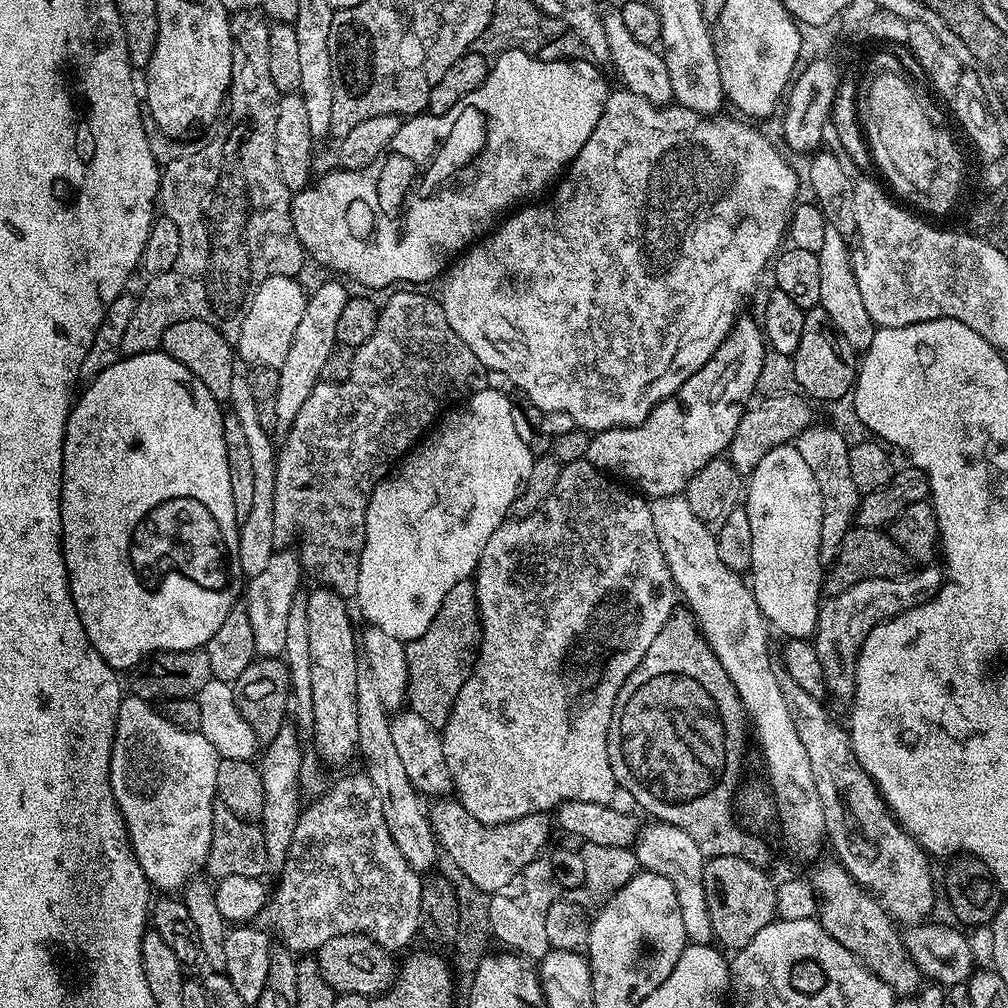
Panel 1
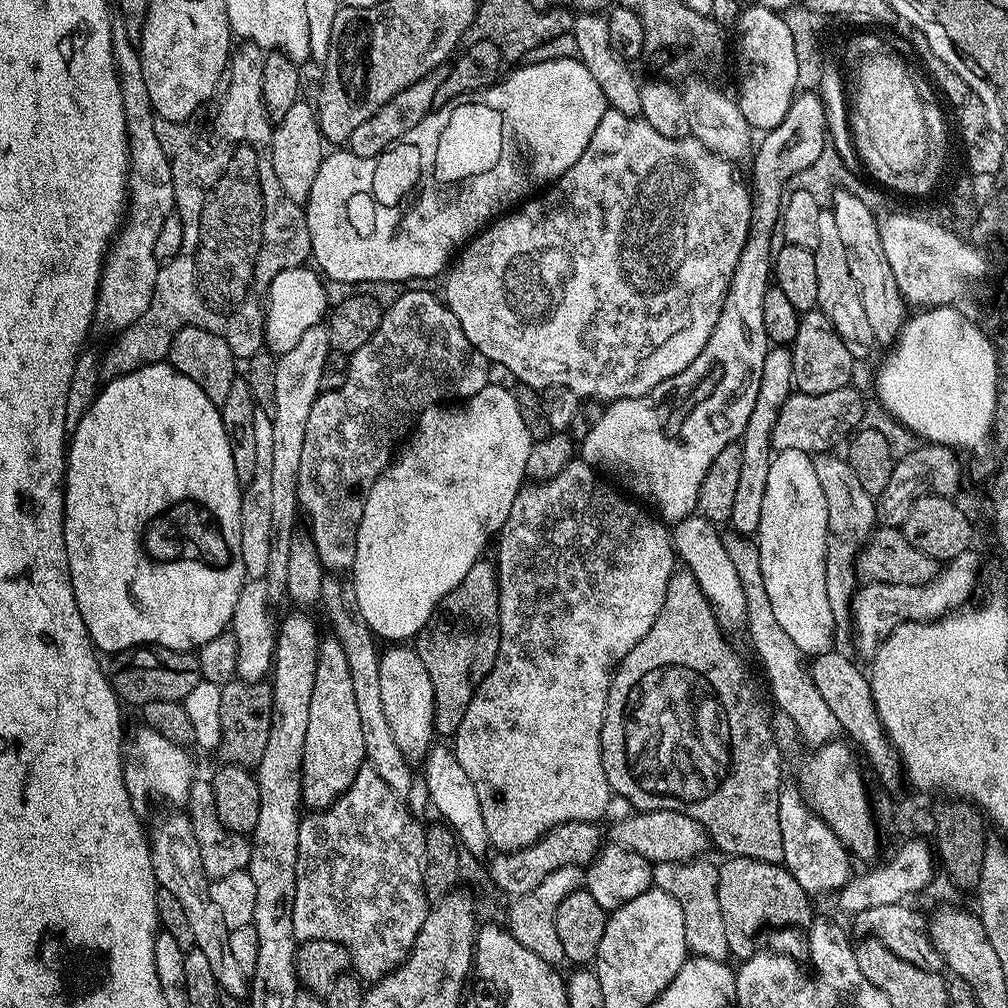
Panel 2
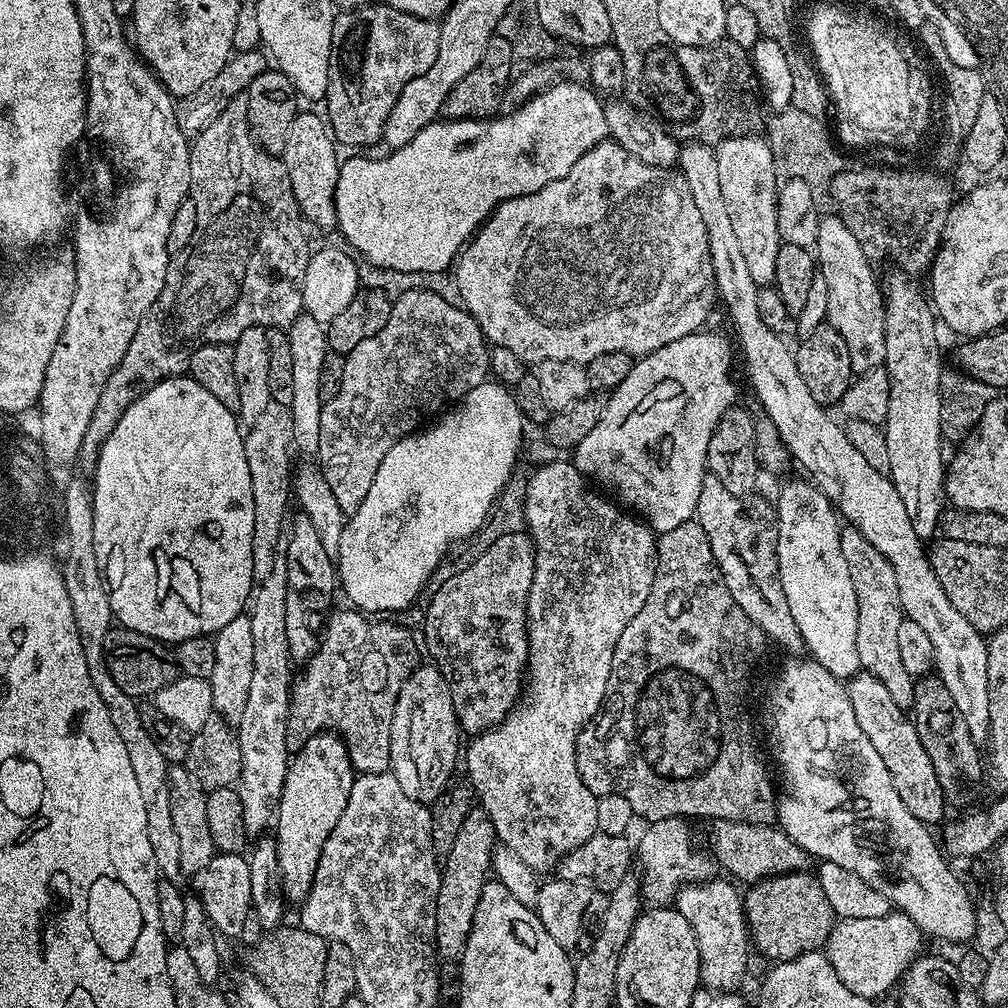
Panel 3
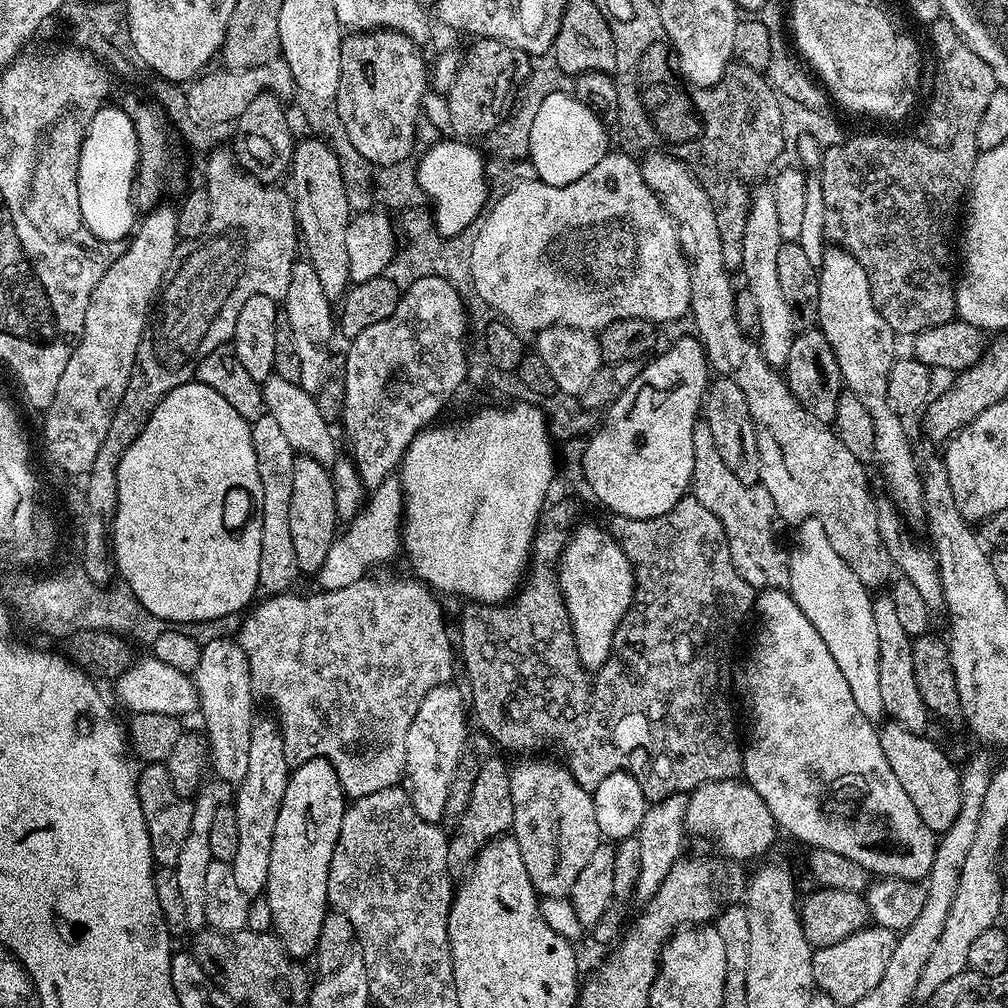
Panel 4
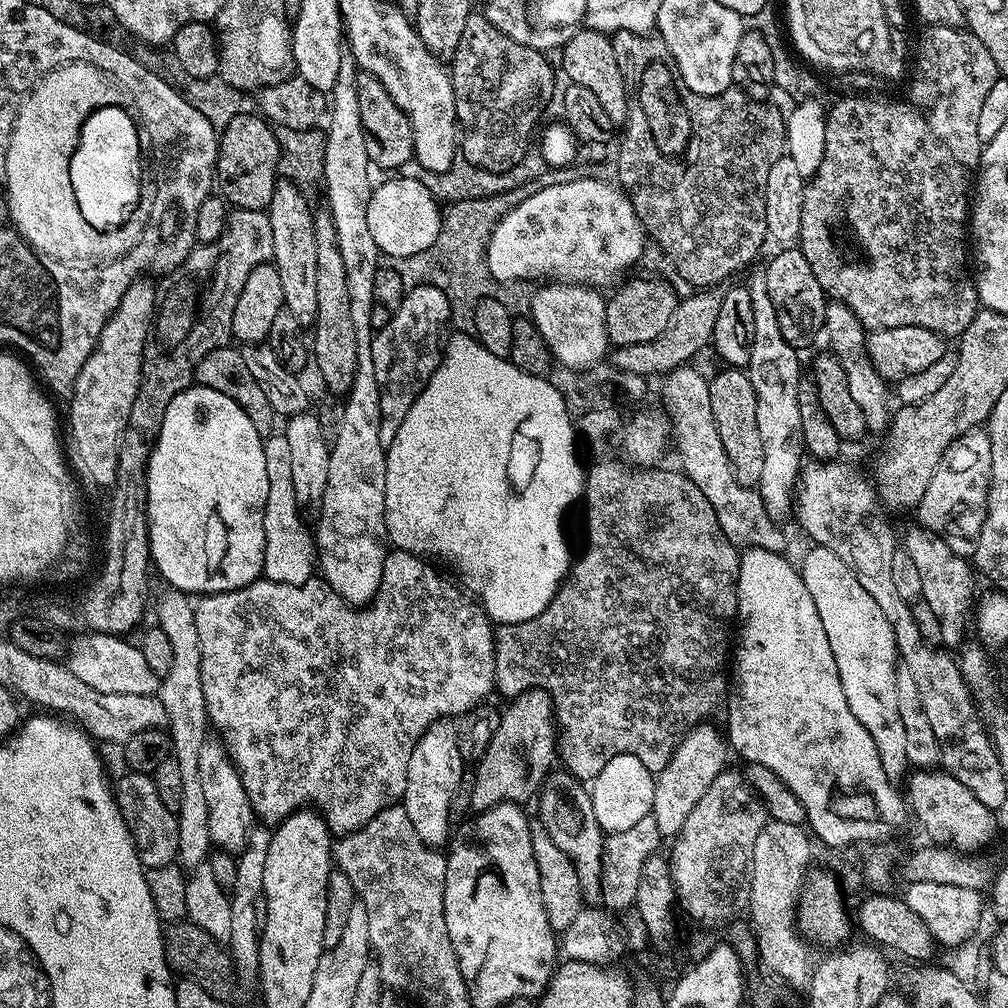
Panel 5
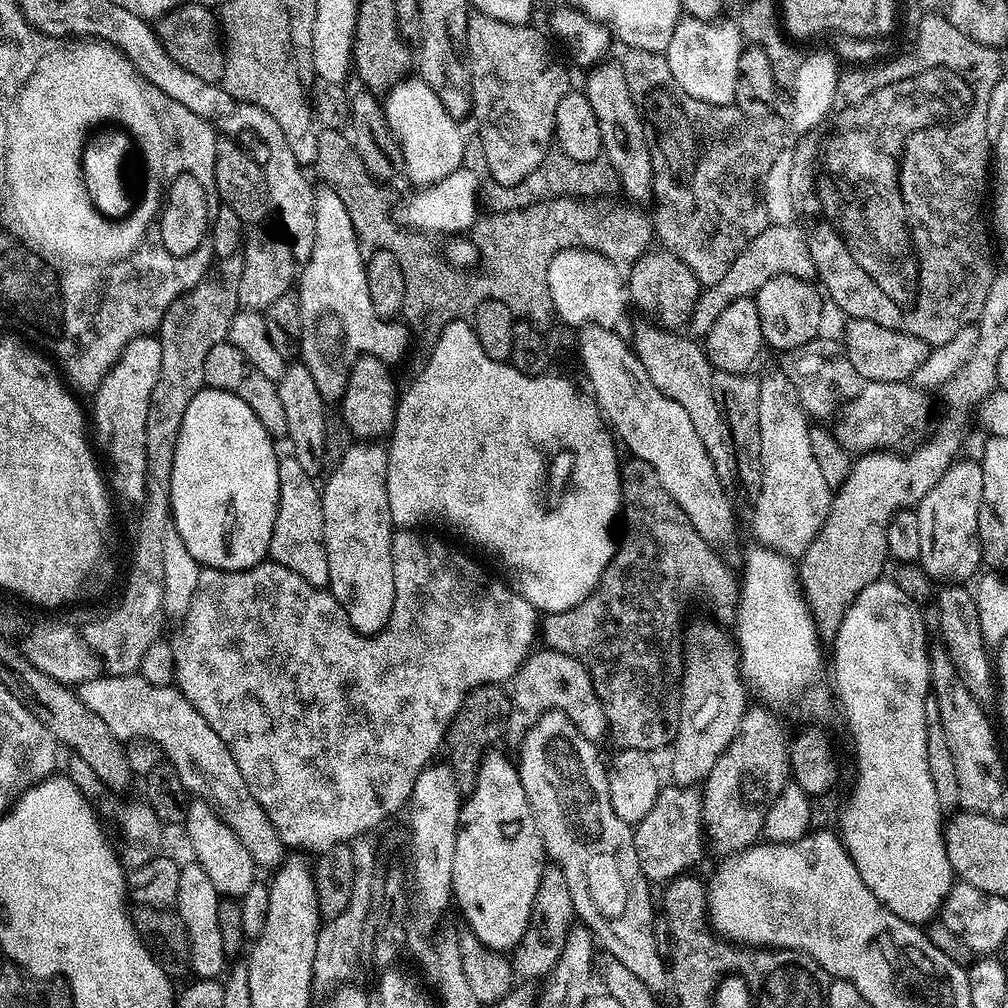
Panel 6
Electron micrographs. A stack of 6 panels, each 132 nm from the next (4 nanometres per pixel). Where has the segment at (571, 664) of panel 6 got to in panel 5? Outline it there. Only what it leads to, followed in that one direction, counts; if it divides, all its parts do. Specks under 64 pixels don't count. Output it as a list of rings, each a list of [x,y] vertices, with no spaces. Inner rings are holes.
[[[533,690],[515,697],[508,709],[500,712],[498,730],[486,746],[486,754],[475,765],[476,777],[472,780],[470,808],[473,813],[484,812],[499,804],[523,805],[541,791],[544,771],[558,748],[558,734],[554,725],[554,709],[539,691]]]

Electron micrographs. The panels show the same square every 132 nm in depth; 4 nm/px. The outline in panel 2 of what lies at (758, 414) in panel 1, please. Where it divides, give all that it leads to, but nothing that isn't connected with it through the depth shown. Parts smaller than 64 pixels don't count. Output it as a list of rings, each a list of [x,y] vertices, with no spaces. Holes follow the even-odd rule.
[[[856,386],[830,390],[830,394],[806,394],[793,391],[774,424],[772,447],[776,452],[787,448],[809,454],[824,454],[835,440],[847,441],[865,423],[864,396]]]

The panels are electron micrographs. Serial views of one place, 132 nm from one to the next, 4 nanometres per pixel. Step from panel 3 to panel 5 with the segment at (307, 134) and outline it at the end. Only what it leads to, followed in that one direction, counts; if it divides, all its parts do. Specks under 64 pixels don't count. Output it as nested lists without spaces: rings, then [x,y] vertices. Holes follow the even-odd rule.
[[[328,210],[317,211],[313,218],[315,245],[318,252],[317,286],[318,286],[318,308],[314,323],[316,337],[311,337],[310,352],[314,357],[314,368],[320,371],[324,384],[329,393],[346,394],[354,382],[356,363],[358,362],[358,346],[355,344],[353,319],[350,318],[350,294],[347,293],[346,271],[342,264],[342,256],[339,254],[339,246],[336,241],[334,218]]]

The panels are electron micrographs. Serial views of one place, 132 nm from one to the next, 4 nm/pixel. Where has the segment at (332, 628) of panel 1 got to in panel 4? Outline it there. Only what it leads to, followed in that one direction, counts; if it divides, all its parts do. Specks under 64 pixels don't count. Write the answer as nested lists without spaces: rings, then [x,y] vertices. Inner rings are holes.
[[[308,760],[291,769],[286,794],[282,794],[282,806],[278,810],[278,822],[274,822],[274,842],[270,842],[270,874],[266,895],[270,902],[272,928],[284,943],[284,949],[294,958],[311,957],[315,953],[318,933],[322,930],[324,917],[330,911],[330,858],[334,858],[334,846],[342,830],[345,807],[346,797],[338,782],[338,774],[328,760]]]

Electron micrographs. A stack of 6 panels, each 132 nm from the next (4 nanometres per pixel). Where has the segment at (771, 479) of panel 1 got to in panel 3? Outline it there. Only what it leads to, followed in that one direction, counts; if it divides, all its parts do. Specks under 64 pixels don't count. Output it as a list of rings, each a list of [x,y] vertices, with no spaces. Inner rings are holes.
[[[807,479],[804,480],[790,481],[789,484],[781,490],[780,497],[775,497],[774,500],[776,529],[778,530],[776,553],[778,554],[778,574],[782,582],[782,594],[786,594],[786,602],[790,606],[790,618],[794,618],[794,626],[798,626],[800,636],[804,639],[807,655],[822,666],[826,666],[826,670],[830,670],[830,674],[836,677],[837,680],[847,682],[861,671],[861,667],[860,659],[858,658],[858,598],[854,598],[854,582],[850,582],[850,566],[846,566],[846,558],[842,554],[842,542],[840,541],[842,520],[835,508],[833,508],[831,501],[820,492],[819,488]]]

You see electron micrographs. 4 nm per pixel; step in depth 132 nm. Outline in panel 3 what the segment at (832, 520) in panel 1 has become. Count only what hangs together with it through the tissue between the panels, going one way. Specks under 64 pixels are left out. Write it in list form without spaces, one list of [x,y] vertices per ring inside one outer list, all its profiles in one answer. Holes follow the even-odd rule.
[[[844,526],[840,530],[842,554],[846,558],[846,566],[850,566],[850,582],[854,582],[854,598],[858,598],[858,658],[860,667],[868,672],[898,702],[898,706],[905,710],[914,705],[916,685],[914,678],[902,666],[902,653],[898,651],[898,626],[905,619],[900,608],[898,585],[895,582],[894,568],[866,540],[857,527]]]

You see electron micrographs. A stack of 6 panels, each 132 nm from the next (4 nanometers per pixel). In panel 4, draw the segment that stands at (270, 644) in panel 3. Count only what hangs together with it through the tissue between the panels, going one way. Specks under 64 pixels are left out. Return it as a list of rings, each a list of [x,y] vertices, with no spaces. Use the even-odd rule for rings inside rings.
[[[257,719],[250,730],[250,758],[246,774],[235,789],[234,809],[238,822],[238,850],[231,862],[234,879],[242,894],[250,898],[261,895],[268,887],[270,874],[270,842],[274,842],[274,822],[278,822],[278,810],[282,806],[282,794],[286,794],[290,762],[284,754],[284,739],[275,719]]]

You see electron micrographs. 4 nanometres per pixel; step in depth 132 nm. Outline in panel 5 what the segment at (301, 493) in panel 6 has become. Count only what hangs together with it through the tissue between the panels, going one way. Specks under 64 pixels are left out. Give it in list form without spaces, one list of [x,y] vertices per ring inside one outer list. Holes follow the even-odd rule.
[[[273,434],[264,440],[264,453],[268,493],[264,511],[266,546],[262,576],[263,579],[274,582],[304,584],[307,580],[313,579],[318,568],[318,557],[313,529],[304,525],[305,517],[298,506],[298,498],[294,498],[294,481],[290,470],[290,442],[286,442],[283,434]]]

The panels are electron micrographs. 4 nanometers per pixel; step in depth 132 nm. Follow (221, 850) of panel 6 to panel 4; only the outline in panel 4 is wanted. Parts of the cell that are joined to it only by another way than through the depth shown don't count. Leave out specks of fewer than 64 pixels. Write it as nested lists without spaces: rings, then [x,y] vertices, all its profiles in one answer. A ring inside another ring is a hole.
[[[225,638],[206,642],[200,649],[200,661],[194,673],[198,697],[199,715],[204,715],[203,735],[208,745],[211,771],[216,771],[220,780],[231,786],[239,785],[246,774],[250,758],[250,730],[254,723],[252,716],[252,679],[248,670],[248,659],[235,639]]]

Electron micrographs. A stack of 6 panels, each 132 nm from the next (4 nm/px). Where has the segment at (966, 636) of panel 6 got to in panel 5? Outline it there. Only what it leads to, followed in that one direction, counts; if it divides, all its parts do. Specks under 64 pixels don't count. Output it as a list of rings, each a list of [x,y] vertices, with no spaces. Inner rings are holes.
[[[915,526],[902,536],[902,548],[914,558],[918,574],[922,581],[921,600],[930,605],[930,611],[938,614],[938,626],[942,626],[943,647],[956,650],[965,643],[964,615],[968,612],[968,603],[972,600],[972,591],[976,588],[977,577],[974,568],[965,557],[954,554],[942,538],[934,535],[929,528]]]

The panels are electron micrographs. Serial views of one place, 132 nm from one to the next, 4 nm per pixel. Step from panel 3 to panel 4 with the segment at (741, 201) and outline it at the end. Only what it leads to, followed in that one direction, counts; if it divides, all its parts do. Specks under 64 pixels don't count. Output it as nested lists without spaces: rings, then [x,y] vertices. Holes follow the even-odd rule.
[[[757,187],[751,193],[746,218],[746,234],[742,238],[742,262],[740,268],[744,272],[746,291],[754,294],[758,302],[758,343],[760,353],[773,368],[783,369],[790,358],[792,338],[798,324],[790,302],[782,294],[782,282],[778,278],[778,250],[782,243],[778,230],[778,210],[774,210],[774,194],[771,187]]]

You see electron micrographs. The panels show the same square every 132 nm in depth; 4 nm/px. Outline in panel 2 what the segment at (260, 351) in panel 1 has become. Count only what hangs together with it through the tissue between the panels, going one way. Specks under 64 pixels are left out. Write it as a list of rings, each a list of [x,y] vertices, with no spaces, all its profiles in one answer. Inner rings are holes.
[[[307,265],[280,271],[271,283],[266,297],[265,343],[269,349],[280,355],[290,350],[306,330],[321,323],[330,308],[328,294],[321,275]],[[309,267],[309,268],[308,268]]]

